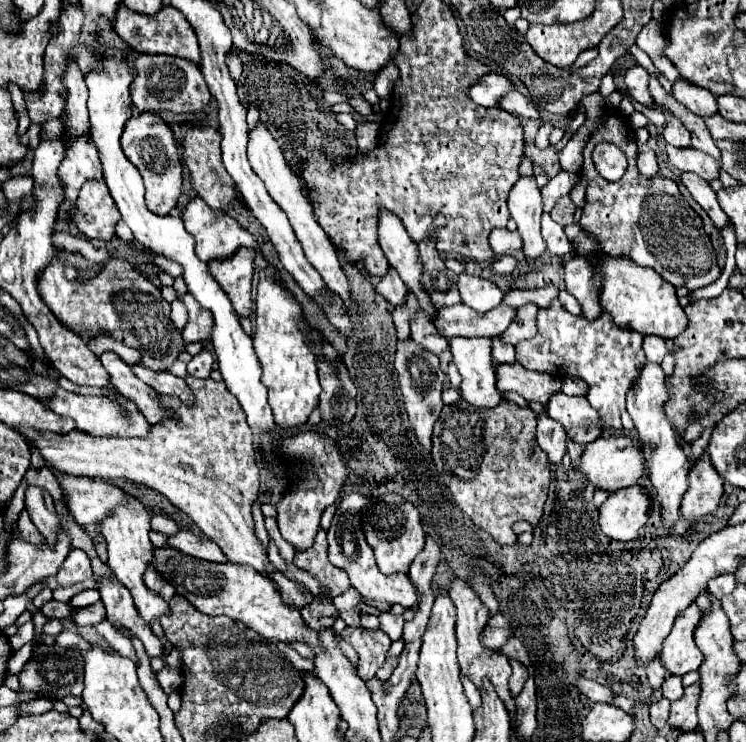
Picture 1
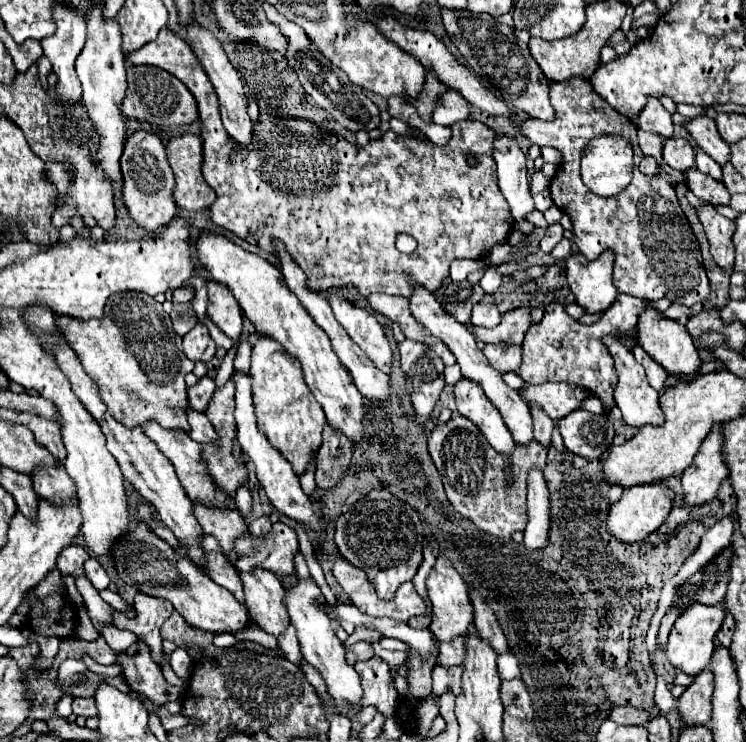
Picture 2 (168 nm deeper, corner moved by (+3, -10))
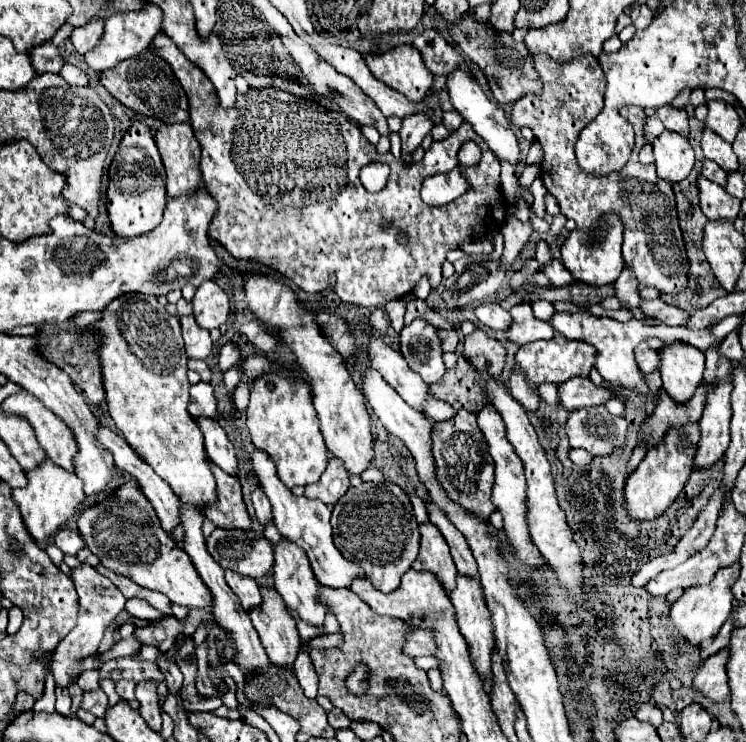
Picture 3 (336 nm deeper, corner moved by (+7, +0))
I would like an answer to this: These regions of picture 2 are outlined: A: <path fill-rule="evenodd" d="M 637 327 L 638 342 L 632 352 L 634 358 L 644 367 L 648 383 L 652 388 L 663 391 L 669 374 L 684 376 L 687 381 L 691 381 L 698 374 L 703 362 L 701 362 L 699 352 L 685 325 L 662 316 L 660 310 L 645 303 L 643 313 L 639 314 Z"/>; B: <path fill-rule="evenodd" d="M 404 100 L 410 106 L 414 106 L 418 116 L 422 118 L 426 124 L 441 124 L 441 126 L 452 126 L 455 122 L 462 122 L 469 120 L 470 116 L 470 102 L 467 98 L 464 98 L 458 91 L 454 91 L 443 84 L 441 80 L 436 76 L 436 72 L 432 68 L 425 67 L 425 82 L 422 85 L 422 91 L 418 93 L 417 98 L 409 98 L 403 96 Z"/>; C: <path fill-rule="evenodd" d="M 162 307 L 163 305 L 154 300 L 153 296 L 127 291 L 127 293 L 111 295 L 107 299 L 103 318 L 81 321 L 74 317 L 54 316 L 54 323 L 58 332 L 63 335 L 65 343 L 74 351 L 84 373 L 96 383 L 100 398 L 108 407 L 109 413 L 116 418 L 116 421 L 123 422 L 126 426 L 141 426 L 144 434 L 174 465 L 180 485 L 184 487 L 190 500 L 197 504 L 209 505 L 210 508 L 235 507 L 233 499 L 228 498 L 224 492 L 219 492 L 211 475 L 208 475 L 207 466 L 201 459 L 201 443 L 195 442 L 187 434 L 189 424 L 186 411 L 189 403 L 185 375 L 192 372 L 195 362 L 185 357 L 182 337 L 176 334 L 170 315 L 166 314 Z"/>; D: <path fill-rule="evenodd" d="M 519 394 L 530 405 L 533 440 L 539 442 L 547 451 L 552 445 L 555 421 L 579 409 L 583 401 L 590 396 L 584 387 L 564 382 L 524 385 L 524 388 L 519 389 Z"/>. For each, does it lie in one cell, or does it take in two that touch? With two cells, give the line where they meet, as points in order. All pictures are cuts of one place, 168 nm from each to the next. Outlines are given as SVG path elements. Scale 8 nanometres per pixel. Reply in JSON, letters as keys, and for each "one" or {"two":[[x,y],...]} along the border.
{"A":{"two":[[637,345],[653,359],[668,374]]},"B":{"two":[[450,89],[436,103],[431,113],[433,121]]},"C":{"two":[[140,425],[144,421],[154,420],[165,428],[179,428],[186,431]]},"D":{"two":[[530,405],[537,405],[554,421]]}}

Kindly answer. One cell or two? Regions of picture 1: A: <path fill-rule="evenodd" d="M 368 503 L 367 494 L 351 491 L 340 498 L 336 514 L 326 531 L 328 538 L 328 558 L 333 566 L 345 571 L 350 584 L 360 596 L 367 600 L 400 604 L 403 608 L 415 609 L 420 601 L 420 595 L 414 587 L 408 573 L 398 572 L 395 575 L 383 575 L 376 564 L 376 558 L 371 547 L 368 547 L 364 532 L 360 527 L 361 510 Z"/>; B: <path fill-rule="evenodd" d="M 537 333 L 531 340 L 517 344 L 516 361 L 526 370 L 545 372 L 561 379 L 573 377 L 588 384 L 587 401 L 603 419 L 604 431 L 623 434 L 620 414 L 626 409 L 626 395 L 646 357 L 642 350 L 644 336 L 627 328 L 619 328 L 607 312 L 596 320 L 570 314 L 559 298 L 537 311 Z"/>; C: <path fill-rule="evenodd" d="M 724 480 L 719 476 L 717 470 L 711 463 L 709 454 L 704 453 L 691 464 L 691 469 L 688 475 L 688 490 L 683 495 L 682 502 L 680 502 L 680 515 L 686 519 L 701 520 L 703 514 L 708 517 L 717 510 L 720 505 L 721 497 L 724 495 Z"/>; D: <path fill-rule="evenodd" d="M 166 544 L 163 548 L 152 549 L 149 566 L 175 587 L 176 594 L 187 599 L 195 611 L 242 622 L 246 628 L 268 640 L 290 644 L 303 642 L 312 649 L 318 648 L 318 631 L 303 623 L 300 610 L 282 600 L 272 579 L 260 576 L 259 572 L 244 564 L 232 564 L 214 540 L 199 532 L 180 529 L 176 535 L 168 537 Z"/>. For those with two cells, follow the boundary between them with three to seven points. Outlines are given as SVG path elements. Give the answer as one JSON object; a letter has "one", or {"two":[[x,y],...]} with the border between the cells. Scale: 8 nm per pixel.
{"A":"one","B":"one","C":"one","D":{"two":[[167,545],[170,544],[188,555],[201,559],[216,562],[228,561]]}}

